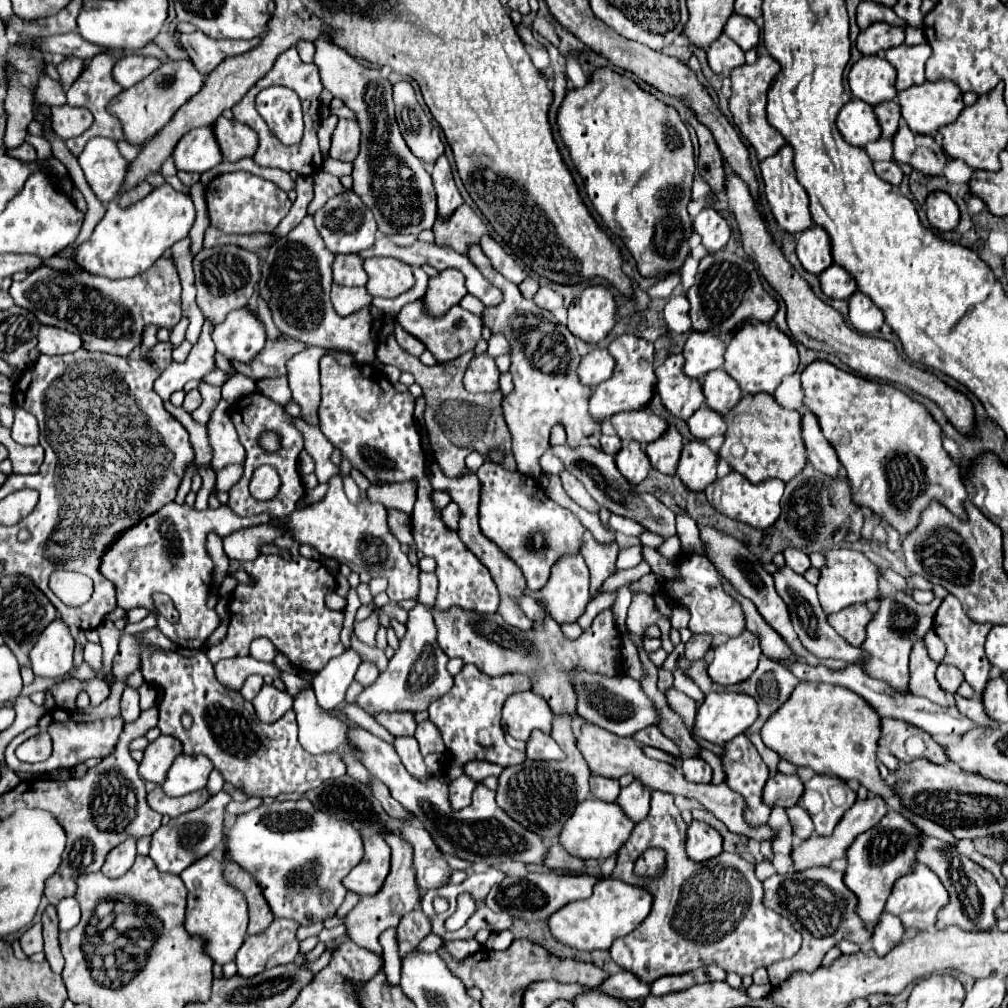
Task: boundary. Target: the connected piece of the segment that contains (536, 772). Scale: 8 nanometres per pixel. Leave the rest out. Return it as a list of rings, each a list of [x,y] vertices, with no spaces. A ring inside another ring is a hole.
[[[569,729],[569,749],[565,761],[529,761],[505,767],[499,775],[497,805],[519,825],[531,829],[543,839],[553,839],[561,833],[563,825],[575,811],[575,807],[589,797],[591,771],[583,755],[575,749],[575,737]]]

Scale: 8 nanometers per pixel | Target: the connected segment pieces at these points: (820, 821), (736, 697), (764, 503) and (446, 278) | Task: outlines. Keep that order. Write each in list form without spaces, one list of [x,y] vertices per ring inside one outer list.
[[[815,775],[805,783],[805,793],[801,795],[799,805],[811,815],[817,835],[827,837],[855,799],[857,795],[839,777]]]
[[[721,691],[709,693],[697,709],[695,735],[725,745],[733,737],[747,731],[759,717],[757,701],[745,693]]]
[[[731,471],[723,479],[713,481],[705,489],[705,493],[707,493],[707,501],[717,511],[721,511],[723,515],[727,515],[727,517],[731,517],[735,521],[743,521],[743,523],[747,523],[747,525],[751,525],[755,529],[767,529],[777,521],[777,517],[781,513],[783,489],[785,489],[785,483],[779,481],[779,479],[767,479],[767,481],[761,481],[757,485],[753,485],[741,473]]]
[[[457,269],[441,271],[427,283],[427,291],[421,297],[423,311],[431,317],[443,317],[453,305],[459,305],[465,295],[467,289],[463,273],[459,273]]]

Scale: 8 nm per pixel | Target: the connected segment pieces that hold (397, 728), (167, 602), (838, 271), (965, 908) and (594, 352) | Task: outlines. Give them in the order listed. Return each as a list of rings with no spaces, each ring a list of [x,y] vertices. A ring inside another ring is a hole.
[[[379,713],[375,719],[395,737],[411,737],[417,729],[413,713]]]
[[[155,593],[153,595],[153,601],[156,609],[163,615],[167,620],[176,622],[179,619],[179,613],[173,607],[173,601],[170,597],[163,593]]]
[[[833,263],[821,275],[821,291],[831,299],[849,299],[857,291],[857,283],[849,271]]]
[[[923,835],[919,841],[919,851],[915,853],[917,861],[925,863],[929,869],[933,869],[933,873],[939,875],[945,889],[949,891],[949,903],[939,911],[937,929],[957,925],[967,931],[989,931],[995,927],[995,909],[1001,905],[1003,889],[999,887],[997,879],[987,869],[973,863],[969,857],[959,855],[953,849],[955,847],[949,843]]]
[[[595,347],[581,359],[581,365],[579,365],[577,373],[579,373],[581,383],[585,383],[589,387],[595,387],[601,381],[607,381],[613,375],[613,369],[615,369],[613,355],[607,349]]]

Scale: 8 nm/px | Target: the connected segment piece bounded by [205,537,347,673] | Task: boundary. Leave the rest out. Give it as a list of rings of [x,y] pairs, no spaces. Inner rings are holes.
[[[285,537],[277,541],[277,547],[289,551],[291,559],[281,561],[281,555],[259,555],[251,563],[231,561],[231,569],[243,567],[251,581],[249,585],[237,585],[233,591],[229,611],[231,623],[227,637],[205,651],[211,663],[217,663],[225,657],[237,657],[249,653],[249,643],[257,637],[267,637],[299,671],[317,673],[321,671],[329,659],[339,657],[347,651],[341,643],[339,633],[343,629],[343,613],[331,611],[325,605],[325,595],[335,589],[335,577],[331,571],[311,559],[303,559],[299,555],[299,543]]]

